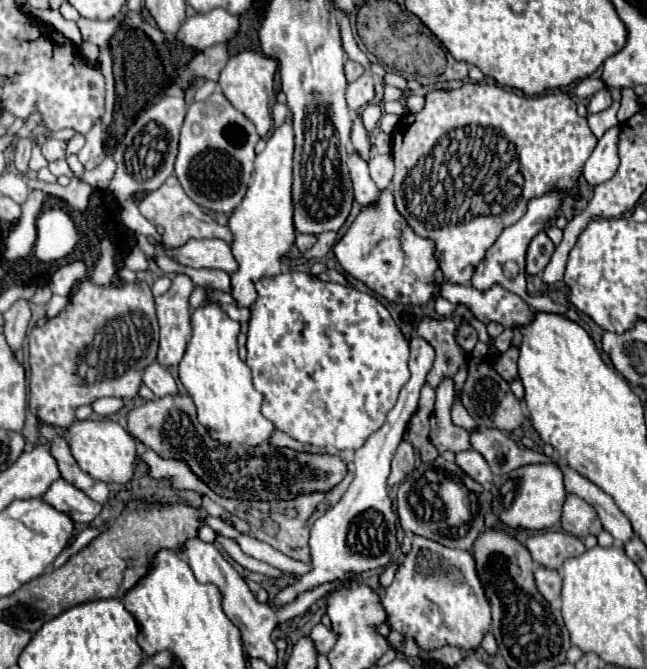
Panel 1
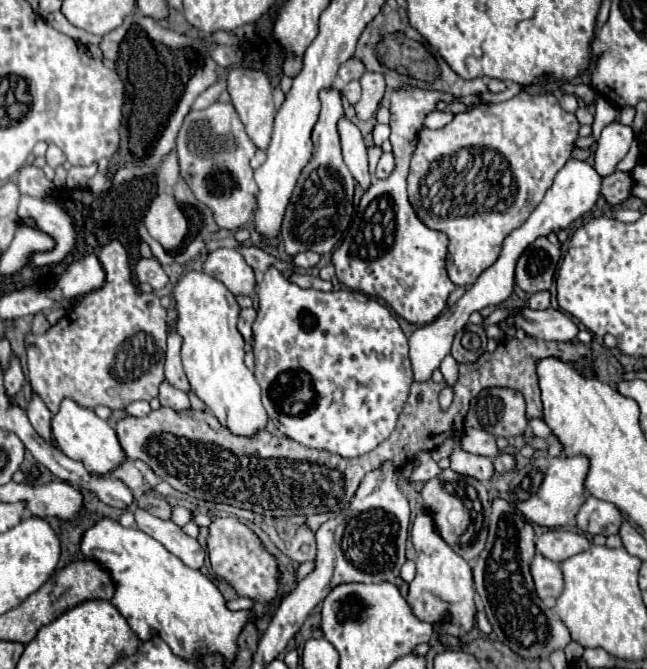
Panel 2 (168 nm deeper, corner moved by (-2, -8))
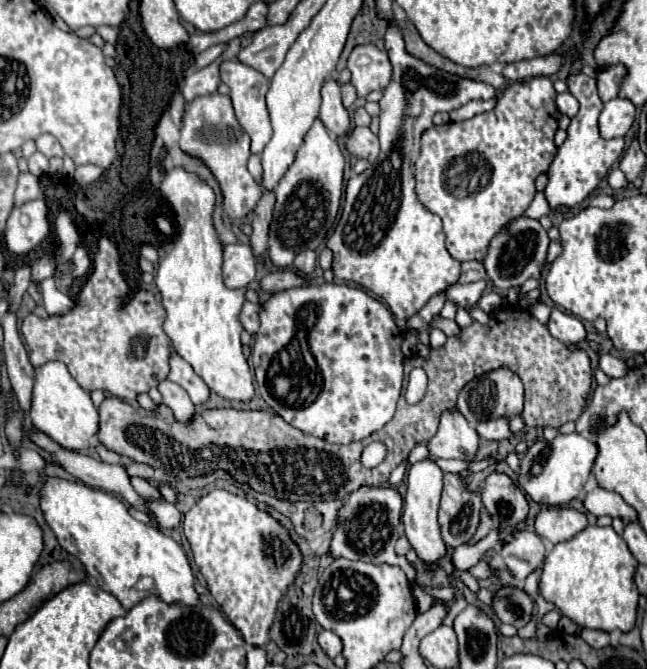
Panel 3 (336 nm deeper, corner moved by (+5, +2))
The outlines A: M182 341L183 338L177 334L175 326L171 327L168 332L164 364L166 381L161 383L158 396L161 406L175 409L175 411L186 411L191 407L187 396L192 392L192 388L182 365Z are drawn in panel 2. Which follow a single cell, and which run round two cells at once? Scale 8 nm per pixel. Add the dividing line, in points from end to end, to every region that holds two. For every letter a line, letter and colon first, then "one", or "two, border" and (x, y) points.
A: two, border (166, 381), (177, 388), (187, 394)

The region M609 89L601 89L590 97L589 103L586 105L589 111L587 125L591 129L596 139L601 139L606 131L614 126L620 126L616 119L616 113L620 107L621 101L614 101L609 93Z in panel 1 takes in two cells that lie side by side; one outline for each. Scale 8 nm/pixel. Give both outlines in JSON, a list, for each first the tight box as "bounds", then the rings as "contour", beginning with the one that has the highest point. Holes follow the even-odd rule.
[{"bounds":[586,88,614,114],"contour":[[[604,88],[597,91],[595,95],[590,97],[590,101],[586,105],[589,114],[599,113],[600,111],[605,111],[605,109],[609,109],[609,107],[611,107],[611,103],[613,103],[614,100],[609,92],[609,89]]]},{"bounds":[586,100,621,139],"contour":[[[617,100],[613,101],[609,109],[605,109],[605,111],[600,111],[599,113],[588,114],[586,118],[587,125],[589,125],[589,129],[591,129],[591,133],[595,135],[596,139],[601,139],[611,127],[620,126],[620,123],[616,119],[616,113],[618,113],[618,108],[621,104],[620,102]]]}]

